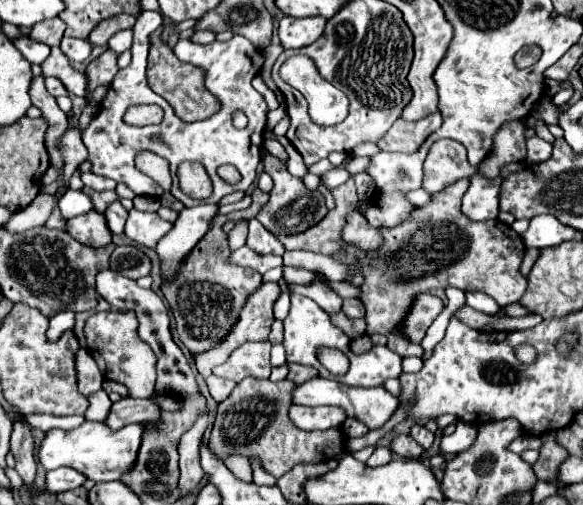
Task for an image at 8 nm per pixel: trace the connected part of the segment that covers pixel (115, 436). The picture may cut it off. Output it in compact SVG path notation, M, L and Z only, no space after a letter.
M85 421L71 431L51 429L45 433L45 437L39 445L39 451L37 451L39 463L45 469L71 467L95 483L97 481L115 481L133 467L137 449L141 445L141 433L143 433L143 429L137 425L123 427L121 431L111 431L105 423L93 423L93 421Z

